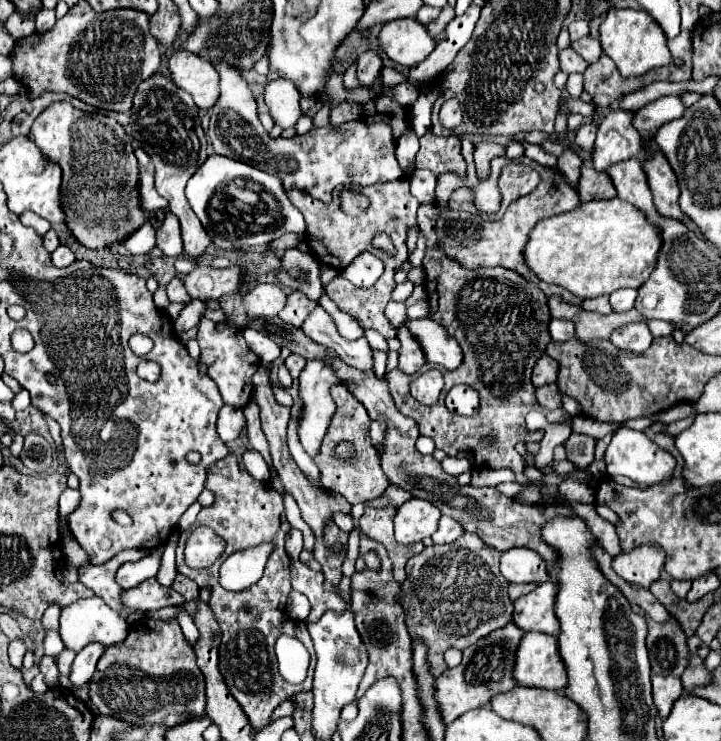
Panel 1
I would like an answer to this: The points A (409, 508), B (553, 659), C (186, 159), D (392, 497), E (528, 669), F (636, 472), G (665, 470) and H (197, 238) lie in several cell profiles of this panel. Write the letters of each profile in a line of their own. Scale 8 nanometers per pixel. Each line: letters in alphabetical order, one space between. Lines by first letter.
A
B E
C H
D
F G

